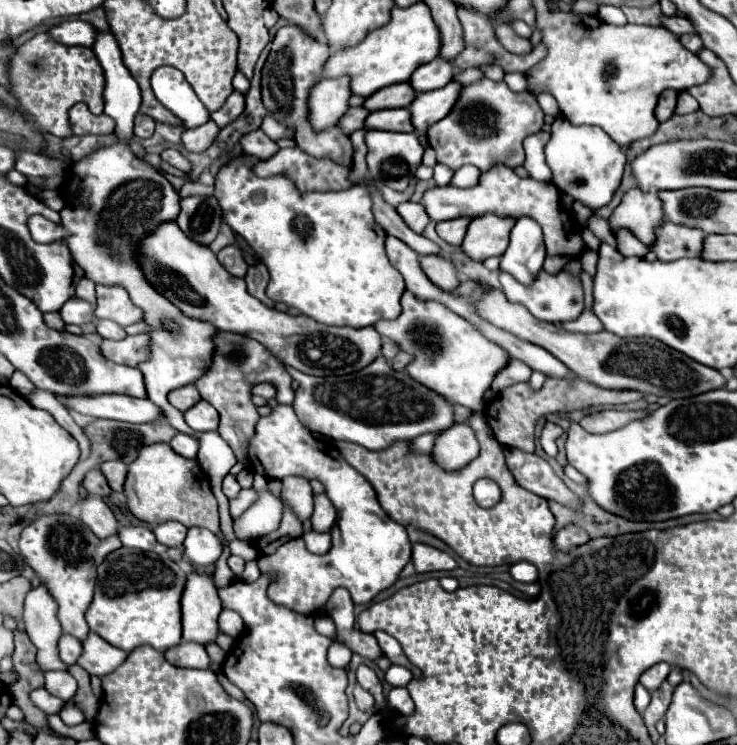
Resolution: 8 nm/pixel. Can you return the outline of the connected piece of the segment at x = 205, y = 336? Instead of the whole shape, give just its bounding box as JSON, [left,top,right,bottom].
[28,30,218,437]

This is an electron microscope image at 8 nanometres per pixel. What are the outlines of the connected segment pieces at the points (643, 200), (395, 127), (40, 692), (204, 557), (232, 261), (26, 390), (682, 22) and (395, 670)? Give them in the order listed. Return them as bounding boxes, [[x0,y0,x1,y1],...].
[[610,188,664,248],[364,108,412,132],[30,688,64,715],[184,526,222,566],[216,246,246,278],[8,370,35,396],[660,16,694,36],[384,664,412,686]]

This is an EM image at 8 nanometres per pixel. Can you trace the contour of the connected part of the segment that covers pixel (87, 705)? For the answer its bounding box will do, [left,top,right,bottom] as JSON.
[66,664,98,718]

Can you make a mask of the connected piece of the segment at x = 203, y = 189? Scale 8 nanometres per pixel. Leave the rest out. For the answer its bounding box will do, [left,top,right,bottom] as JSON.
[180,182,214,198]

